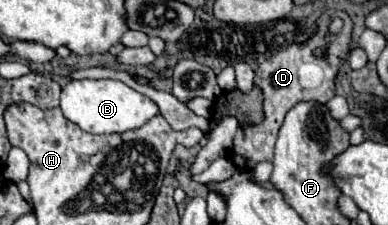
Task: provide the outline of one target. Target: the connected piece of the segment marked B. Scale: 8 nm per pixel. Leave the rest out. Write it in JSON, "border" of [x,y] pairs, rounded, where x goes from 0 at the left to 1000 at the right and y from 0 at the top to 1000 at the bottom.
{"border":[[[209,351],[178,360],[157,404],[162,511],[224,591],[317,591],[353,573],[410,502],[410,476],[384,431],[338,396],[302,351]]]}

